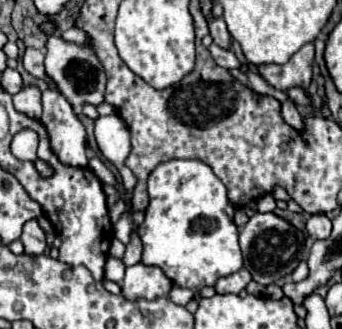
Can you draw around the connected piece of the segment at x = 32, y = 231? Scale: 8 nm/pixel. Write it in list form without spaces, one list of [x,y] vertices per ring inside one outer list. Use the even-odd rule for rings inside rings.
[[[28,220],[24,224],[20,240],[24,244],[24,252],[30,252],[34,256],[38,256],[38,252],[46,250],[46,232],[40,228],[38,220]]]

